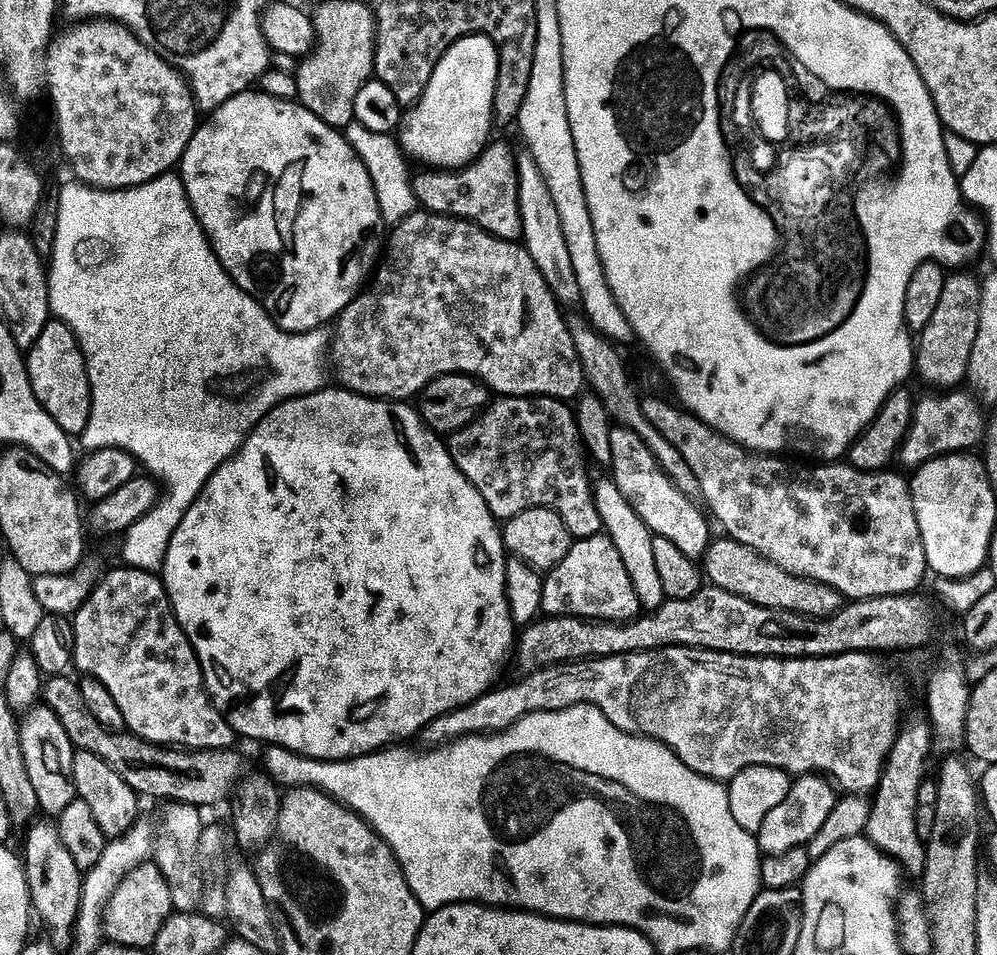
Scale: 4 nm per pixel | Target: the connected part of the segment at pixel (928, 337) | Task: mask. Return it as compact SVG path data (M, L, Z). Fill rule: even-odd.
M966 272L951 273L942 290L937 312L930 318L926 330L919 333L914 368L917 377L934 387L931 389L953 391L967 381L970 355L978 336L978 323L981 322L981 290L979 279L966 275Z

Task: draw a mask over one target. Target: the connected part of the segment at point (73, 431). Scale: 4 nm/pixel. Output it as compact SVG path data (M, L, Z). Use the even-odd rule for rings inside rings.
M50 319L38 342L26 352L26 363L30 386L46 414L50 414L68 436L83 437L92 413L92 387L84 351L70 326L58 319Z

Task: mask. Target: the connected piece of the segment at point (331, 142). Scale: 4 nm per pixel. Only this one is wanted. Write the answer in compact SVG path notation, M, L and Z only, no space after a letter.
M249 90L230 98L205 120L208 121L205 124L203 121L197 127L194 138L178 165L178 175L184 181L184 189L190 206L202 230L207 234L209 242L212 243L218 262L222 262L222 266L230 274L232 281L243 292L250 294L250 298L257 300L282 330L307 334L339 320L346 306L350 306L350 302L354 302L365 285L369 283L382 252L382 236L380 240L382 221L378 210L378 194L374 194L374 182L370 182L370 174L366 174L366 166L362 158L354 154L347 135L326 126L322 118L310 114L310 110L306 110L300 103L275 100L273 96L267 96L265 92L259 90Z

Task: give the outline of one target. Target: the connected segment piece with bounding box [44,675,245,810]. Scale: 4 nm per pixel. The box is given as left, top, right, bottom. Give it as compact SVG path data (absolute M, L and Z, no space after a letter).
M67 675L51 677L44 686L44 702L58 716L66 729L73 747L77 751L95 754L122 777L122 782L130 786L141 798L153 796L159 802L192 804L195 808L207 810L215 804L227 801L233 795L238 781L245 775L244 760L236 750L181 750L162 748L158 744L148 744L131 732L108 732L85 706L79 683Z

